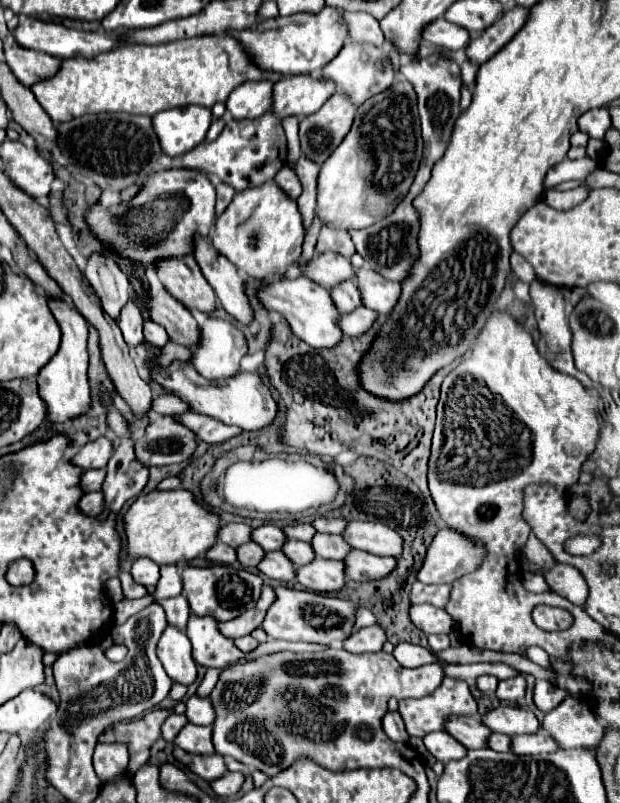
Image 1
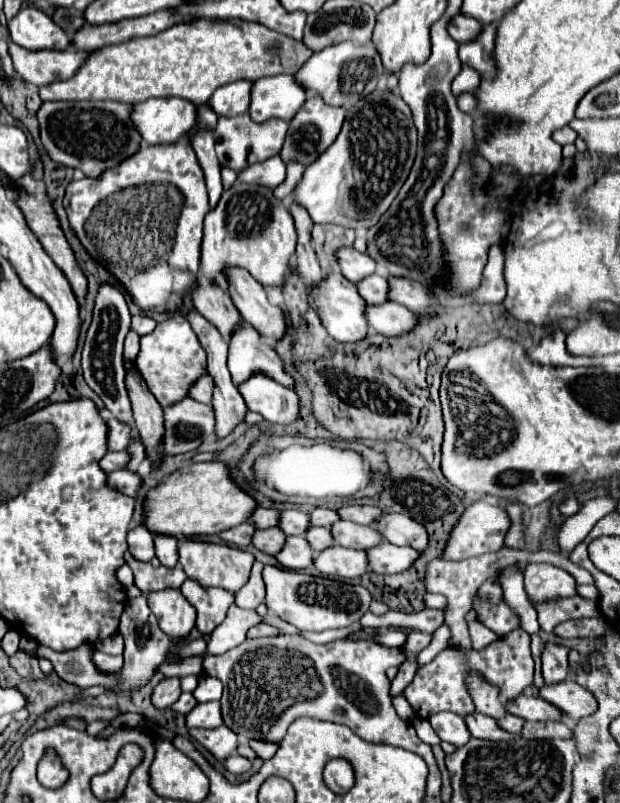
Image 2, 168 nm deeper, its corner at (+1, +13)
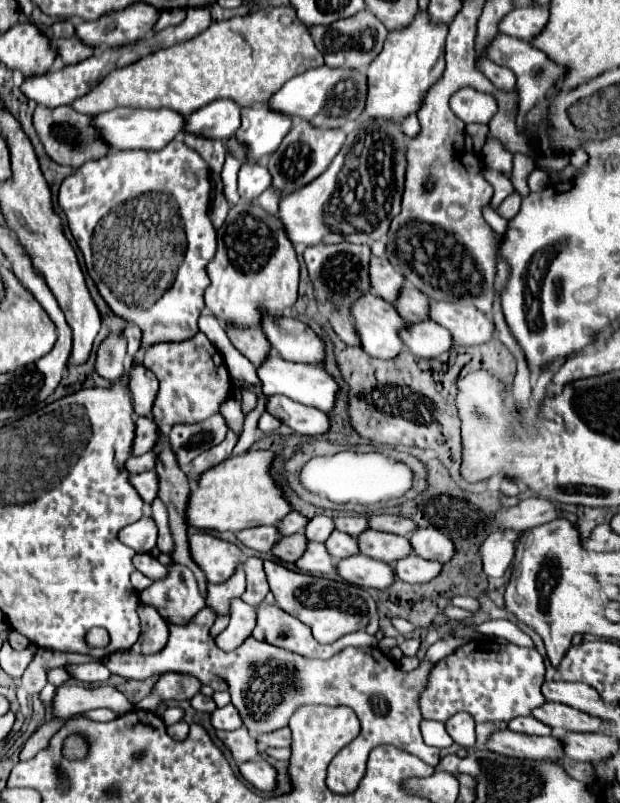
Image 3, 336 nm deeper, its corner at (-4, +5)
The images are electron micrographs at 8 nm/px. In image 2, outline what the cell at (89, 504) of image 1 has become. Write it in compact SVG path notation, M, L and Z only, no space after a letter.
M114 471L108 475L108 487L124 493L124 495L130 495L130 497L136 497L136 491L140 487L140 475L136 473L130 473L130 471Z

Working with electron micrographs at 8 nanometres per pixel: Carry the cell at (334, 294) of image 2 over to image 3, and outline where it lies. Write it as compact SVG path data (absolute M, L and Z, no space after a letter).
M367 293L353 303L351 315L359 329L365 353L377 359L395 359L403 351L399 331L407 329L409 323L395 311L393 303L375 293Z

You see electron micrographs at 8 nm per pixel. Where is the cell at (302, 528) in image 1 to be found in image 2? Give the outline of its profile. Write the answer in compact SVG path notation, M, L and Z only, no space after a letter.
M318 507L318 509L314 509L314 511L310 513L310 523L312 523L312 525L330 527L334 521L338 521L336 511L330 511L330 509L322 509L322 507Z

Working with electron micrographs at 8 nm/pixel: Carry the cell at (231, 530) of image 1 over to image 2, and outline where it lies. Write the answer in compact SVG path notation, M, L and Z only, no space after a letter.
M258 507L246 523L254 523L256 529L266 529L266 527L278 525L278 515L280 515L278 509L262 509L262 507Z

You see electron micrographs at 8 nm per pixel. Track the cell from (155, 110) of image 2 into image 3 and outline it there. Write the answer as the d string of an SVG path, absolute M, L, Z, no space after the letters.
M125 107L99 113L97 117L91 119L91 125L97 129L99 137L103 137L105 145L113 149L151 149L151 151L159 151L171 139L175 139L179 131L183 131L183 123L185 117L169 109L125 109Z

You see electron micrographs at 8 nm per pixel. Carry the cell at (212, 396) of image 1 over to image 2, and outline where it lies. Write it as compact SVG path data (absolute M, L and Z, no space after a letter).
M254 373L246 383L238 385L238 391L242 391L246 407L270 423L288 425L298 417L298 395L262 373Z

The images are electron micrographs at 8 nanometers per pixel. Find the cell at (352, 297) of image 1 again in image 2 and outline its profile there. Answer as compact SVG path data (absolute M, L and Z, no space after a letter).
M368 275L368 279L362 279L362 283L356 283L358 287L358 295L362 295L362 299L368 305L378 305L388 301L386 293L388 293L388 283L384 277L380 275Z

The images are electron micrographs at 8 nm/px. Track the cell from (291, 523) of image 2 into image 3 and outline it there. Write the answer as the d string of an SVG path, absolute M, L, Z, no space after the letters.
M325 515L313 517L305 527L305 535L309 541L325 541L333 531L335 531L335 523L331 517Z

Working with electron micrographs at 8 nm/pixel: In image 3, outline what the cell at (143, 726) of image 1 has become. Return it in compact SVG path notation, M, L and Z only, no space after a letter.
M163 673L159 675L159 681L155 683L153 691L141 699L136 705L139 710L155 712L161 701L185 701L191 699L195 693L199 693L203 683L199 683L199 679L195 679L193 675L185 675L185 673Z

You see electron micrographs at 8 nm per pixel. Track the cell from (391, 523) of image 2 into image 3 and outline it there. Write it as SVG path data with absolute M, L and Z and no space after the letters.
M433 527L417 529L411 535L411 545L413 545L413 551L423 559L447 563L451 555L455 555L455 545L451 543L451 539L447 539L447 535L443 535L439 529L433 529Z

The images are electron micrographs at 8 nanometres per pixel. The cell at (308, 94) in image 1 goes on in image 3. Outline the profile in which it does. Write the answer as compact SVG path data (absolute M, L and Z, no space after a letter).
M259 103L241 109L241 127L235 133L235 139L247 145L247 161L257 163L279 147L289 129L289 117L271 111L265 103Z

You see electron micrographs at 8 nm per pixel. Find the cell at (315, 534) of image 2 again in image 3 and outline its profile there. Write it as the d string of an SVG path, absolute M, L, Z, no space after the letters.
M333 531L331 537L325 541L331 557L335 561L341 561L345 557L351 557L351 555L357 555L359 553L359 547L357 547L357 539L347 535L347 533L341 533L341 531Z

